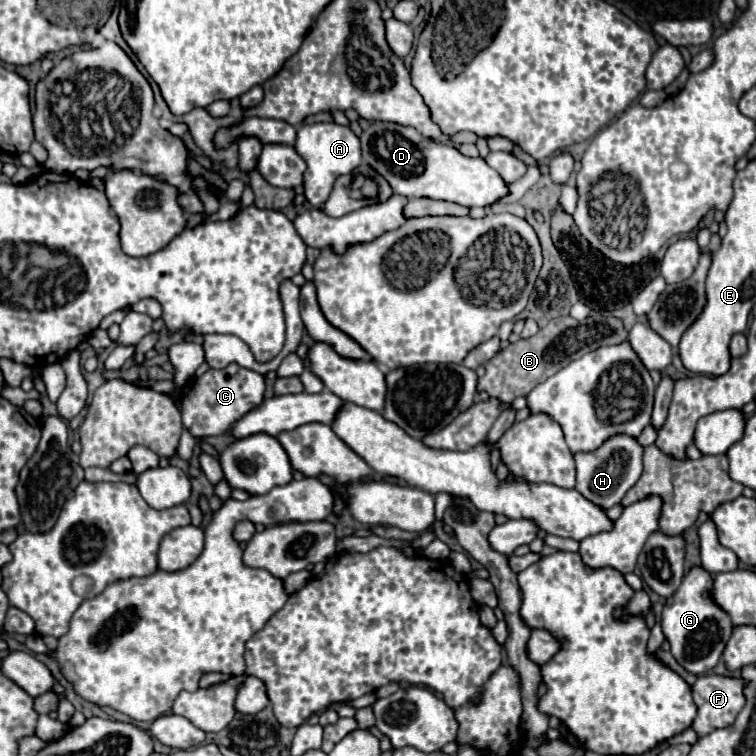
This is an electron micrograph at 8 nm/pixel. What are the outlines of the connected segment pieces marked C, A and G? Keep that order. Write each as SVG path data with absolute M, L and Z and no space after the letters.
M226 366L224 370L208 370L200 378L194 378L192 384L182 394L182 424L194 438L220 436L232 428L246 412L260 406L264 400L264 376L254 370L244 370L242 366Z
M324 122L304 124L298 130L298 140L296 140L294 148L308 164L308 168L304 172L304 194L308 198L308 202L314 206L322 206L328 200L338 176L350 174L362 162L360 138L348 126L340 126L340 124L324 124Z
M692 568L684 576L680 590L676 590L676 594L666 600L666 606L660 616L662 632L670 642L670 654L684 670L688 670L694 676L702 676L718 664L722 650L734 630L728 614L724 614L724 610L720 610L720 606L716 606L708 598L710 586L712 574L708 574L704 568Z

